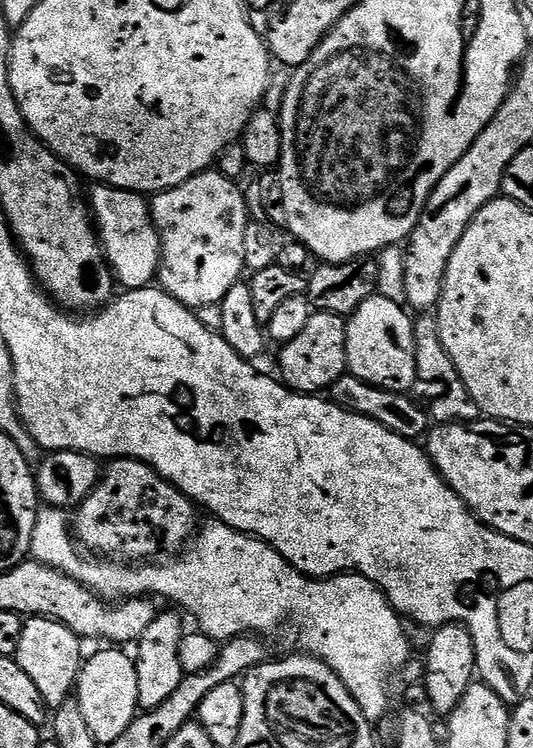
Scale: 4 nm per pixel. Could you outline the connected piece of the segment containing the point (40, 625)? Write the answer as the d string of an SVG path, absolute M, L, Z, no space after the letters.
M33 616L25 619L24 629L20 645L16 651L16 661L30 674L34 686L42 694L45 704L49 709L56 709L62 706L73 695L76 678L80 675L82 667L82 655L80 656L81 637L74 634L62 622L49 620L46 616Z

